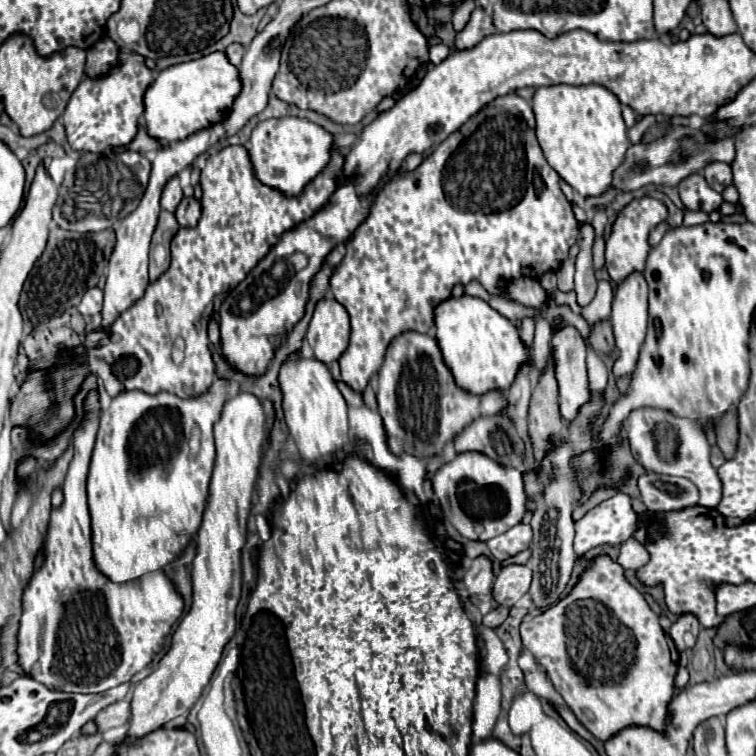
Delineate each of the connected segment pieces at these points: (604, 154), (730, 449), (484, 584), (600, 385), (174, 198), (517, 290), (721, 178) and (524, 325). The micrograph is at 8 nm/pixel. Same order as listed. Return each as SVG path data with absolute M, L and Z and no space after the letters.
M559 84L559 86L537 88L531 104L537 118L537 140L549 166L583 198L601 196L607 190L611 190L613 172L625 162L625 152L631 146L627 138L627 126L621 118L621 104L617 96L597 84L587 84L587 86Z
M731 406L725 412L723 420L719 420L719 424L715 426L715 432L717 432L717 446L721 448L723 456L731 460L737 450L737 408L735 406Z
M485 556L475 558L473 562L469 562L467 574L465 574L465 588L471 596L481 596L481 594L489 594L491 592L491 584L493 584L493 574L491 574L491 562Z
M587 348L587 372L589 372L589 388L593 394L601 394L605 384L607 384L607 368L601 360L601 356L593 350L593 348Z
M179 178L169 180L169 182L167 182L167 188L163 190L163 200L161 200L163 208L169 210L169 212L175 212L181 200L183 200L183 190L181 190L181 186L179 186Z
M519 278L507 286L507 300L531 308L539 308L545 302L545 290L537 280Z
M711 162L705 166L703 176L707 180L707 184L715 190L715 192L723 192L727 186L731 186L733 182L733 172L731 166L725 162Z
M523 318L521 320L521 336L523 336L523 342L527 346L533 344L533 332L535 332L535 320L533 318Z

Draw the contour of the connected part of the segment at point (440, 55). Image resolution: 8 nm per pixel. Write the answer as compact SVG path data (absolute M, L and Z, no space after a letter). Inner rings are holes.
M437 44L437 46L431 46L429 48L429 56L431 56L431 62L433 64L443 62L447 58L447 54L449 54L449 48L445 44Z

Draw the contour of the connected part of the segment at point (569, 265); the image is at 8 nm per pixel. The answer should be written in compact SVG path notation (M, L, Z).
M575 244L571 250L569 250L569 258L559 266L557 270L557 288L567 292L571 290L571 282L573 282L573 274L575 274L575 260L577 260L577 254L579 254L579 246Z

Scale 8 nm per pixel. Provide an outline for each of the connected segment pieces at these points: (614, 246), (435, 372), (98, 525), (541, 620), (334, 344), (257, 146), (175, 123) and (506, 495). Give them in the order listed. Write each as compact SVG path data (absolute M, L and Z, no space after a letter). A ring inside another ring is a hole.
M641 196L635 198L631 204L627 204L621 212L619 218L613 226L611 236L607 238L607 250L605 250L605 260L607 260L607 272L611 276L611 280L615 284L621 284L627 276L631 276L633 272L643 272L645 268L645 260L649 254L649 232L667 218L667 208L663 202L649 198L649 196Z
M403 332L397 336L385 354L385 362L379 368L377 408L387 432L389 450L395 456L411 454L415 458L439 456L443 448L459 434L467 424L479 416L499 414L505 408L501 392L487 392L473 396L455 384L451 370L445 366L437 340L421 332Z
M215 378L207 394L197 398L179 398L169 392L145 394L141 390L121 392L111 400L107 410L101 412L99 432L93 448L87 496L93 530L93 556L97 568L111 582L129 582L141 578L147 572L161 570L171 564L193 538L203 522L203 510L209 496L209 482L215 464L213 424L219 420L219 412L225 404L229 380ZM193 424L201 426L201 450L195 460L187 458L187 438Z
M609 556L595 558L593 566L581 576L571 594L555 604L555 608L549 608L541 616L527 618L521 624L521 638L525 650L529 650L547 672L565 704L597 740L607 742L629 726L643 726L665 734L669 704L675 696L679 654L673 640L659 626L659 618L647 606L643 594L625 580L623 568Z
M333 298L321 300L309 324L307 340L319 362L329 366L339 360L349 344L349 316L345 308Z
M283 116L283 118L269 118L255 126L249 138L249 158L253 164L255 178L265 186L293 198L299 196L305 186L319 176L331 162L335 138L323 126L297 116Z
M213 52L199 60L175 64L159 72L145 92L145 128L155 140L177 142L191 136L199 128L213 126L223 120L231 100L239 94L237 68L229 64L225 52Z
M465 452L463 456L457 454L451 464L441 466L435 472L431 482L445 522L463 538L487 542L519 524L525 516L527 496L523 492L521 472L515 468L503 468L477 452Z

